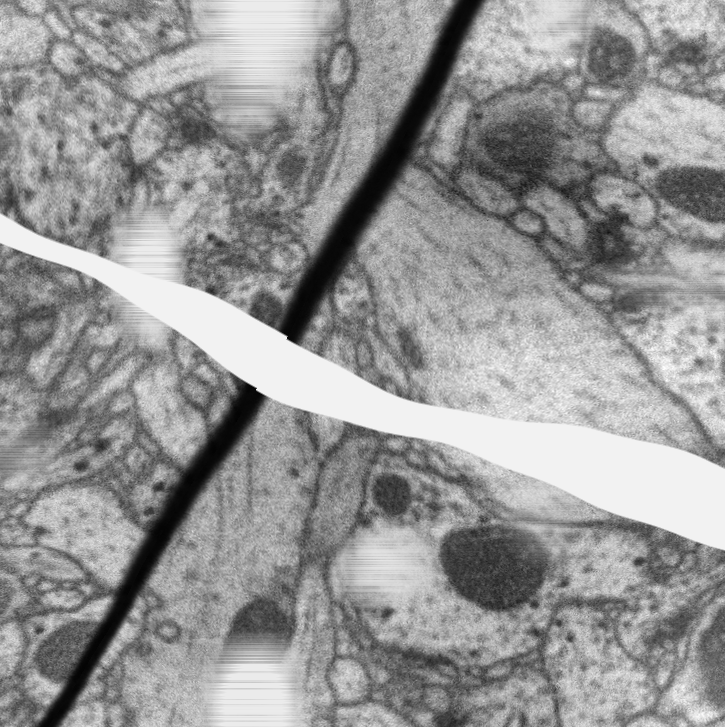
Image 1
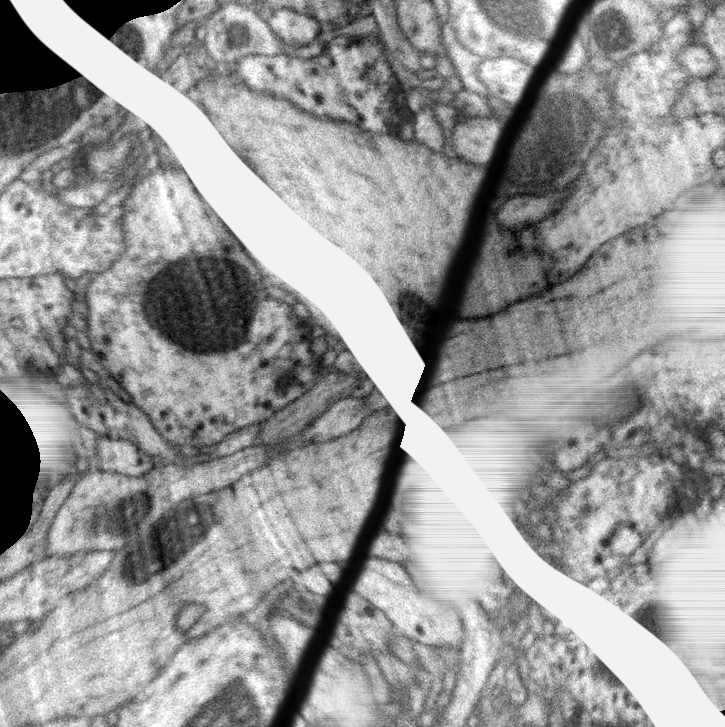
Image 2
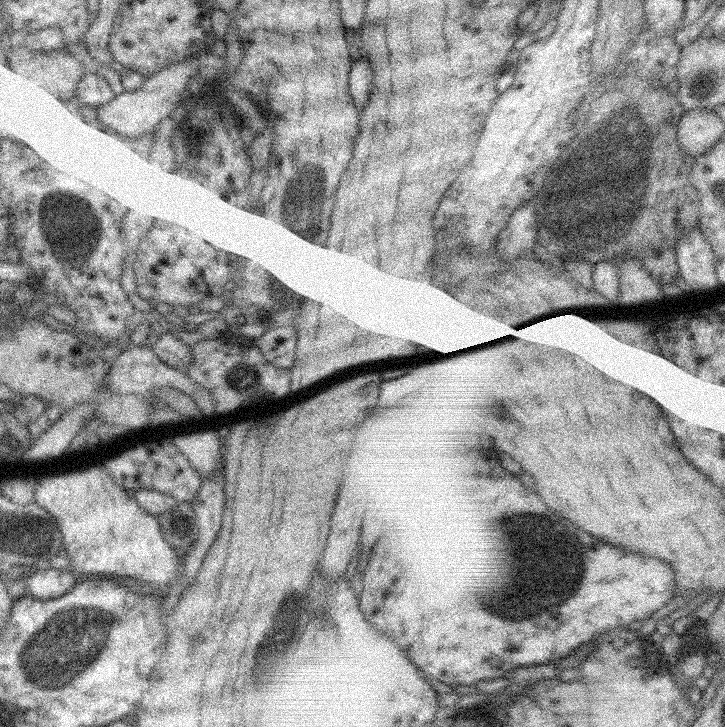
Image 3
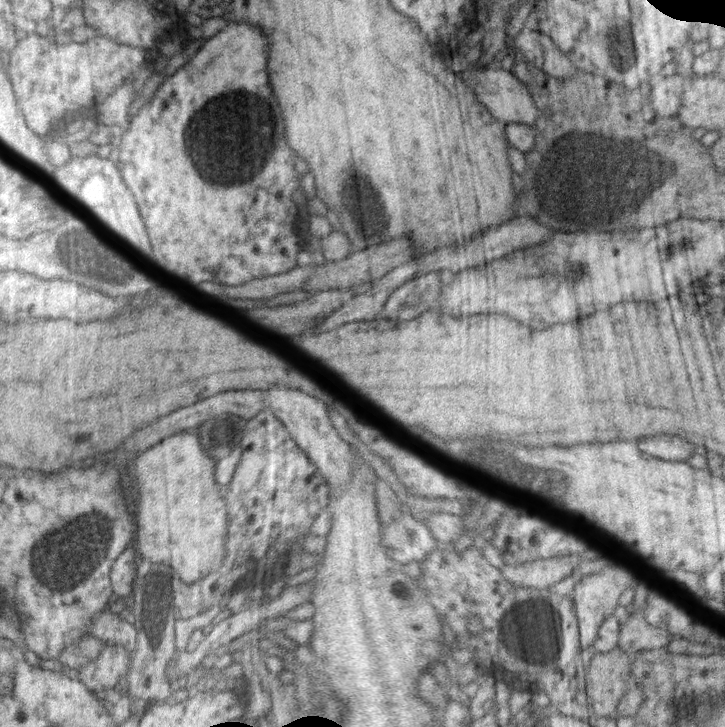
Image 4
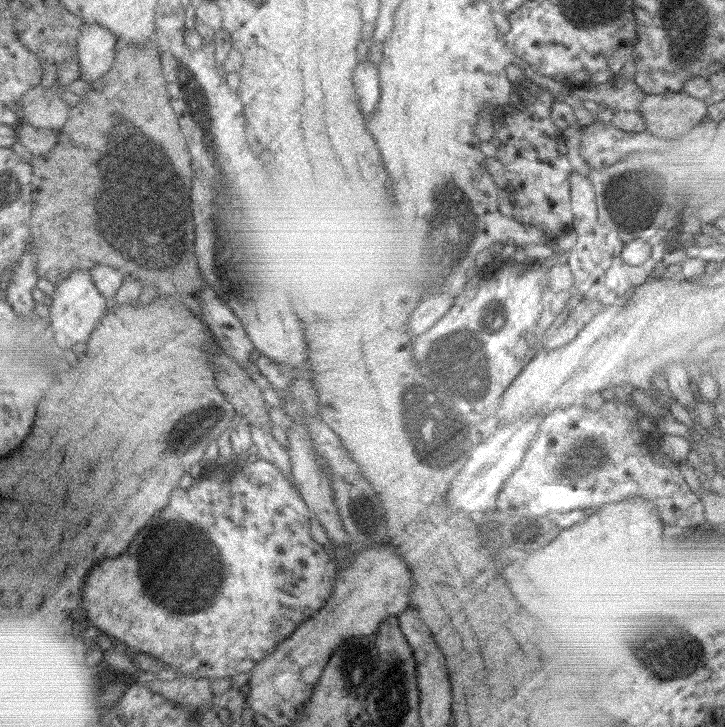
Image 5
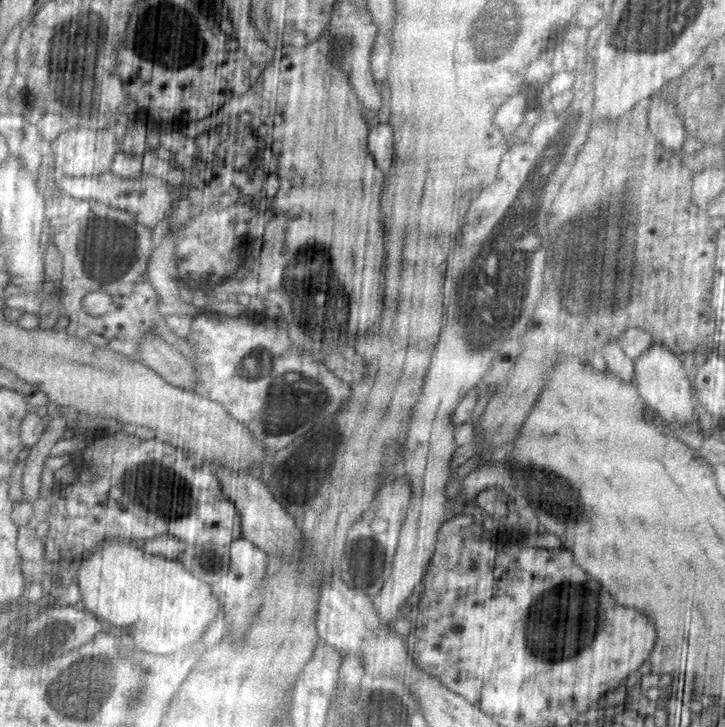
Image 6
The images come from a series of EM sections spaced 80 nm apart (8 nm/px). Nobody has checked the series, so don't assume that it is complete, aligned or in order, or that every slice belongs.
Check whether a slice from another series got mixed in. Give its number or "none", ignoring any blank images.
none

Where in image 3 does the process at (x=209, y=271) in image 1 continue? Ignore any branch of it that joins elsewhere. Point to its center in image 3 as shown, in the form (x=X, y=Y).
(x=171, y=350)

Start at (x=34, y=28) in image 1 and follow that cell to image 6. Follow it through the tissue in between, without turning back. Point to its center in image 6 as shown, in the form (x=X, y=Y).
(x=78, y=153)

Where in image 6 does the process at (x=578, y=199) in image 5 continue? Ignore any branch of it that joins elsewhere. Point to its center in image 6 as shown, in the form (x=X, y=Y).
(x=164, y=272)

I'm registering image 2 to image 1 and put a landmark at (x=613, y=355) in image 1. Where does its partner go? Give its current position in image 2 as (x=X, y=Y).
(x=366, y=153)

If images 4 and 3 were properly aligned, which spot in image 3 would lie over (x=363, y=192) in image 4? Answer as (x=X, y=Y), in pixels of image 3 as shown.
(x=506, y=412)

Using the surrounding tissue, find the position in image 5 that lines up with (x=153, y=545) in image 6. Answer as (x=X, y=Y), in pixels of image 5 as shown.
(x=587, y=514)

